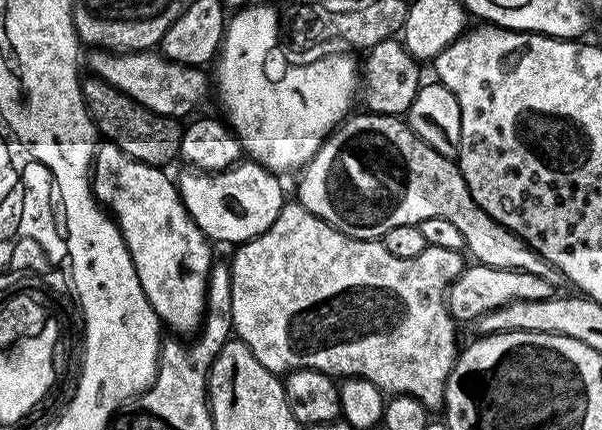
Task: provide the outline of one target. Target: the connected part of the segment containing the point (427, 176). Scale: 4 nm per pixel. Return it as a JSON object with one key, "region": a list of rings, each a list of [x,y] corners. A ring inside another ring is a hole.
{"region":[[[348,114],[328,135],[315,156],[303,164],[298,172],[297,202],[309,209],[309,213],[321,217],[329,225],[354,239],[378,240],[382,240],[383,235],[397,225],[417,225],[421,221],[429,221],[429,217],[445,217],[445,221],[451,222],[461,232],[466,254],[470,258],[472,255],[475,263],[484,263],[486,267],[493,269],[533,273],[533,277],[545,277],[545,281],[552,285],[564,282],[563,274],[557,268],[549,265],[549,261],[540,257],[524,239],[517,237],[508,227],[493,221],[493,217],[489,217],[489,213],[485,213],[485,209],[481,209],[481,205],[473,201],[473,193],[469,193],[469,185],[465,185],[465,177],[459,171],[455,159],[446,159],[441,153],[437,153],[437,149],[429,149],[429,145],[425,145],[425,141],[413,134],[399,115],[355,114]]]}

